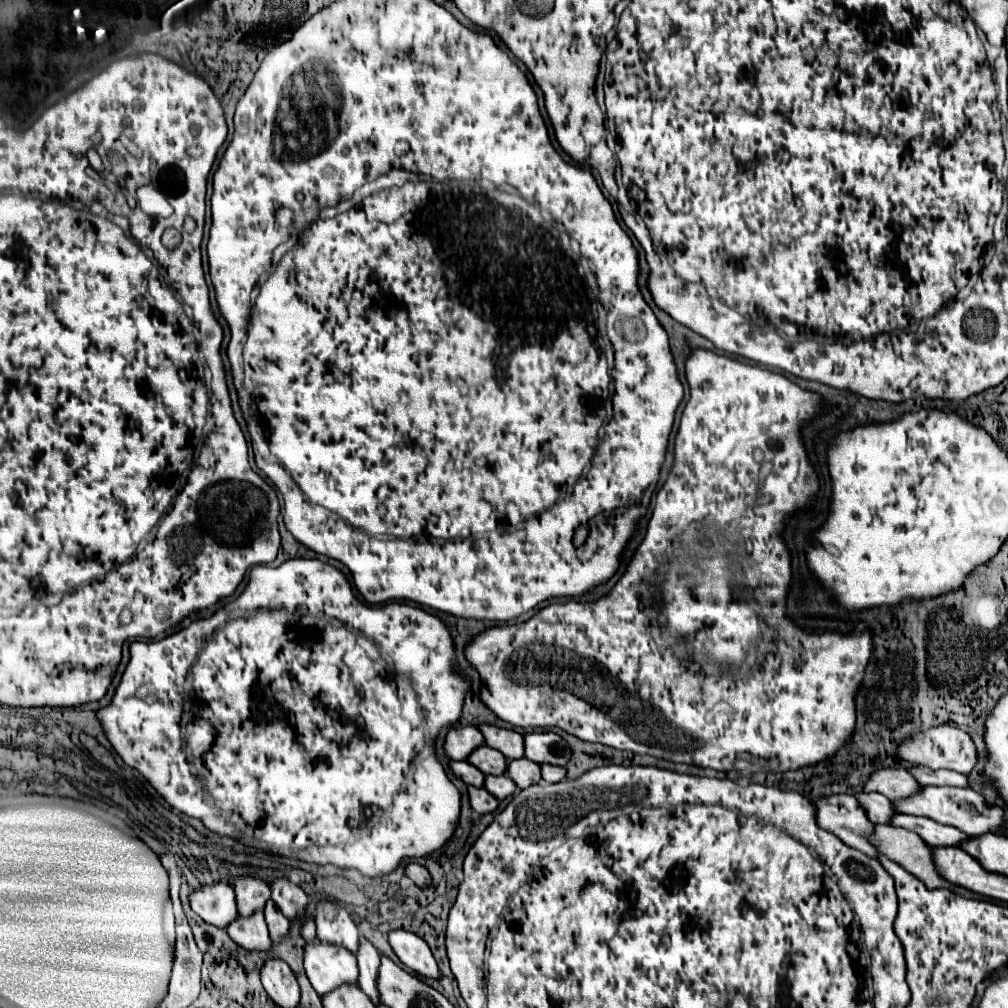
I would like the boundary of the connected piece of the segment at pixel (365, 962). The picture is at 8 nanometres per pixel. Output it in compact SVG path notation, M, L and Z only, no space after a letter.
M360 936L358 950L356 950L356 960L358 960L358 970L360 970L358 984L364 988L364 992L368 992L368 996L378 1006L380 1004L378 994L376 994L376 970L380 966L380 962L378 962L378 950L364 936Z

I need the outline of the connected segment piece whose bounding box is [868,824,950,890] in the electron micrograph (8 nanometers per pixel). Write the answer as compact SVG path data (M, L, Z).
M878 824L870 836L872 838L868 840L878 848L880 854L898 862L904 870L922 880L928 890L950 886L948 882L944 882L944 878L940 878L940 874L936 874L930 856L930 846L924 844L914 832L888 824Z

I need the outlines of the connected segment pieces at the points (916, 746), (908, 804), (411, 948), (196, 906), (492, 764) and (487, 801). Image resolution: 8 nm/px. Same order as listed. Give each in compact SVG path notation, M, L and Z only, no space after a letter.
M932 726L924 732L914 732L910 738L902 740L896 746L896 754L898 758L906 762L914 762L918 766L926 766L932 770L946 768L946 770L954 770L960 774L970 774L970 770L976 764L976 746L972 738L960 728L952 728L952 726Z
M924 786L908 798L894 800L892 806L896 812L914 814L914 816L928 816L940 824L954 826L970 836L978 836L984 832L1000 832L1000 824L1002 824L1002 816L1004 816L1002 808L996 808L996 806L988 808L978 792L974 792L970 788L950 788L950 786L944 786L944 788Z
M392 930L388 932L390 946L394 948L396 956L402 960L402 964L422 976L432 976L438 978L438 966L436 960L428 948L428 944L416 936L414 932L408 930Z
M218 880L212 884L202 884L190 892L192 910L206 922L226 928L228 922L236 916L234 890L228 880Z
M482 744L480 748L476 748L466 758L466 762L470 762L472 766L476 766L482 774L504 774L508 760L498 750L492 750L486 744Z
M468 786L468 796L470 796L470 806L474 812L478 814L486 814L486 812L494 812L498 806L498 800L488 794L486 788L476 788L476 786Z

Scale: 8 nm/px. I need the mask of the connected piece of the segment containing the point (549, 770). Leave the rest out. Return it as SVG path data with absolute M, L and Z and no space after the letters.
M542 764L542 766L540 766L540 770L542 770L542 780L544 780L544 782L550 782L550 784L560 782L560 780L564 780L564 778L566 778L566 768L562 768L562 766Z

